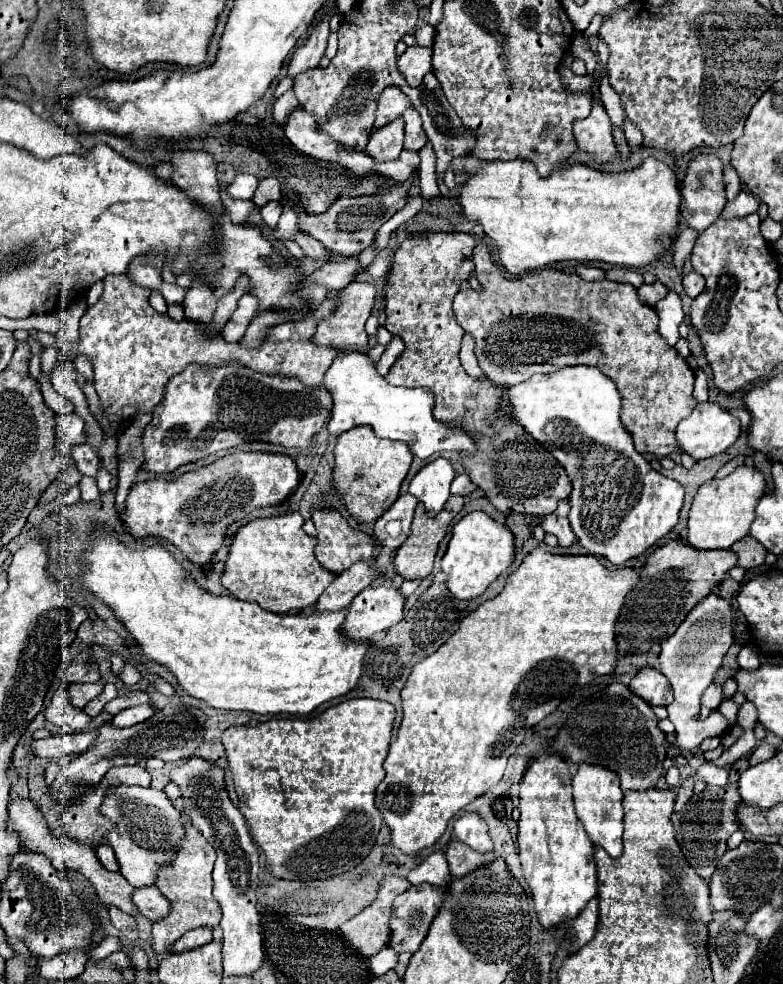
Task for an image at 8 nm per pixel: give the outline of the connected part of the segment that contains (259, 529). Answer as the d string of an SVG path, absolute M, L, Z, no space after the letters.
M289 512L285 516L259 518L243 526L233 538L227 566L221 576L223 586L235 598L253 600L273 612L303 610L315 604L335 574L317 562L317 538L303 532L303 522L299 512Z

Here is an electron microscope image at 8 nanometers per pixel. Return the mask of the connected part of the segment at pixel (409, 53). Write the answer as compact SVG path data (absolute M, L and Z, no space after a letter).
M411 46L397 60L397 68L411 87L421 85L424 76L432 70L432 50Z

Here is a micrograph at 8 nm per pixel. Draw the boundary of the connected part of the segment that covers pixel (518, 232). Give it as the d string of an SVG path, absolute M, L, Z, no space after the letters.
M647 158L639 168L627 172L599 172L573 164L557 170L551 178L539 178L531 162L493 160L467 170L467 180L459 190L457 202L463 220L481 224L485 234L493 240L497 258L505 270L513 276L521 276L523 272L533 272L561 260L597 260L637 270L657 262L673 244L671 236L679 224L681 194L673 170L655 158Z

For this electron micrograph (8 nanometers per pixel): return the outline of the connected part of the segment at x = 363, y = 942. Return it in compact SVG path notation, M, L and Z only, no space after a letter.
M385 876L379 884L375 900L341 926L343 936L363 956L373 956L387 944L387 920L391 916L391 902L395 896L407 892L407 888L411 888L407 878Z

